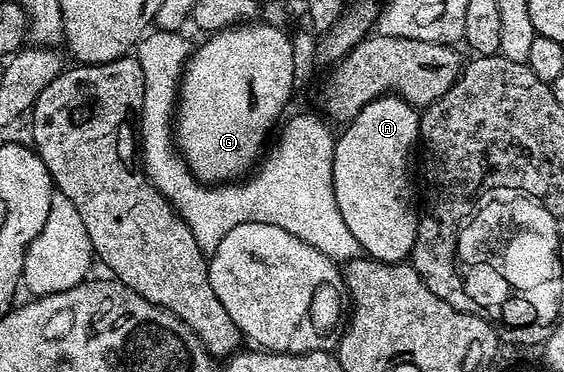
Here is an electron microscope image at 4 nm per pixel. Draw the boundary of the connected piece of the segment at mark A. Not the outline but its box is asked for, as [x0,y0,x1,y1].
[333,96,422,263]

